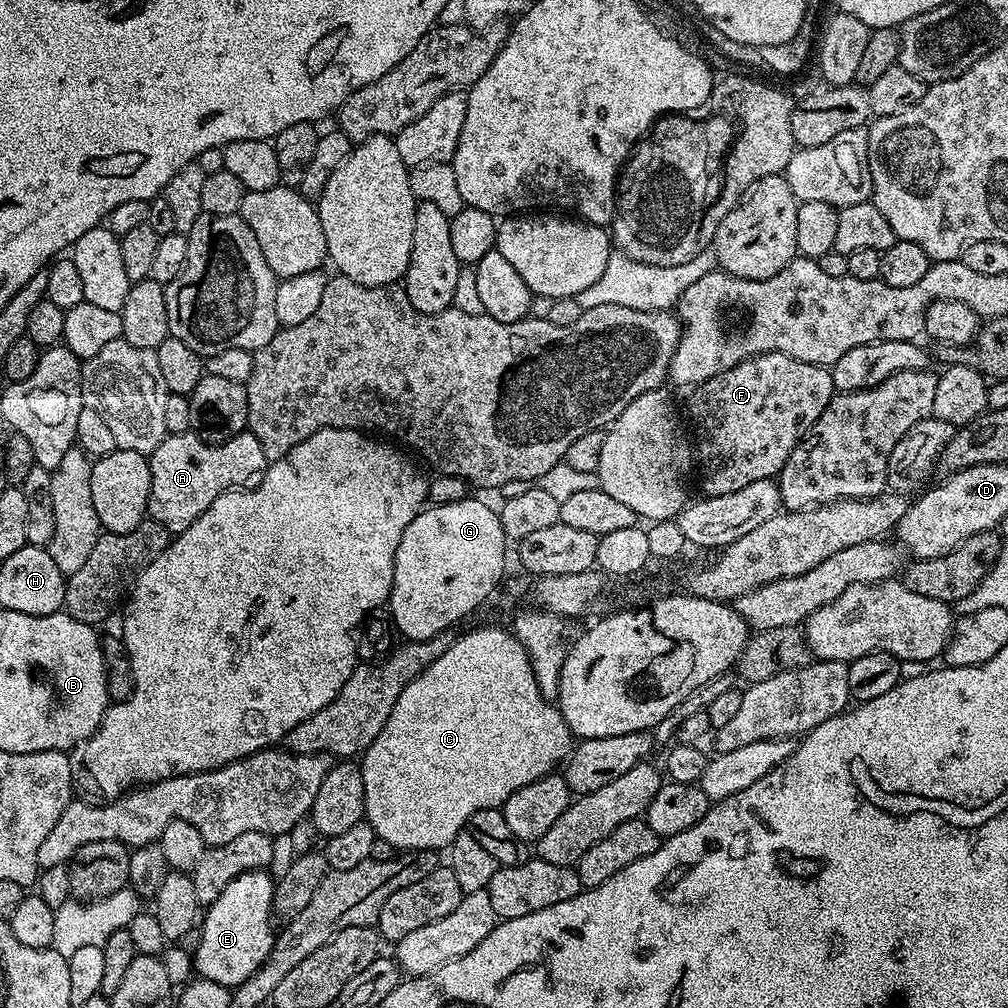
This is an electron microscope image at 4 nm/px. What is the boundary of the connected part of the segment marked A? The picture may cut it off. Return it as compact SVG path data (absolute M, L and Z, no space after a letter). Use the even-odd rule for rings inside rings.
M247 430L229 435L221 444L207 444L195 436L195 431L177 432L165 436L164 441L150 454L150 498L148 516L170 534L187 530L223 492L247 485L248 479L265 471L266 461L258 438Z

